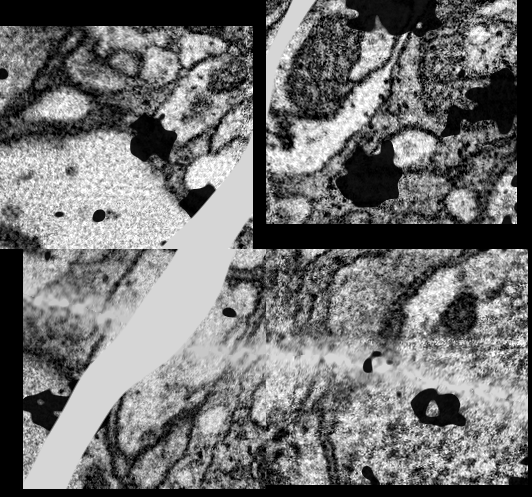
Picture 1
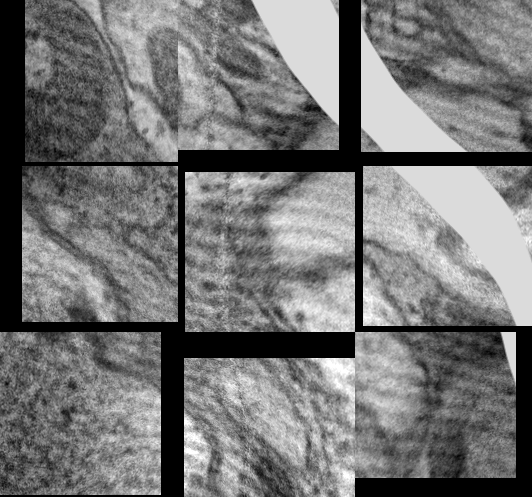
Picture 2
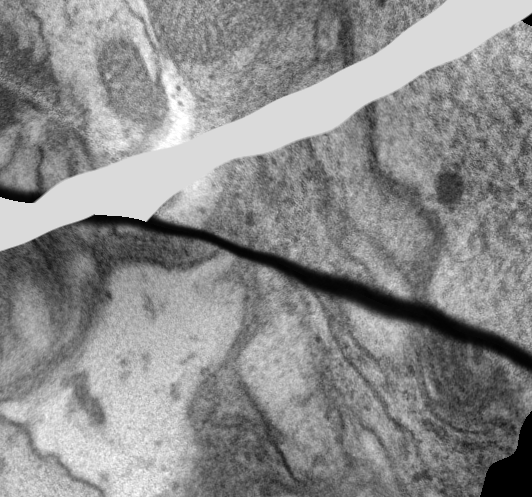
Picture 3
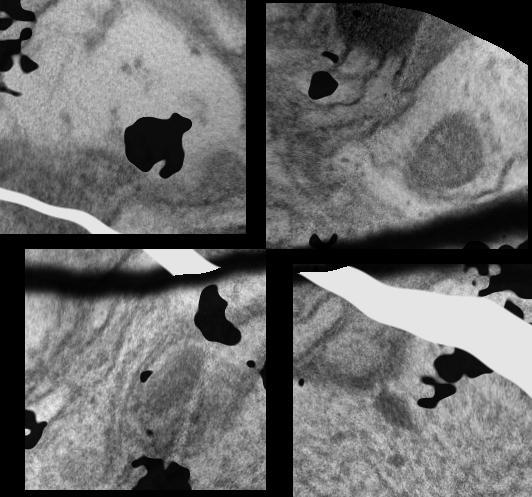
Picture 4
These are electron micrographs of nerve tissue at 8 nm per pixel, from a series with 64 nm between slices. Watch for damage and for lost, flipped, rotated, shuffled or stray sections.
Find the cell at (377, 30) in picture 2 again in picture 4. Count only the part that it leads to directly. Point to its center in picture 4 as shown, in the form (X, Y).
(336, 42)

